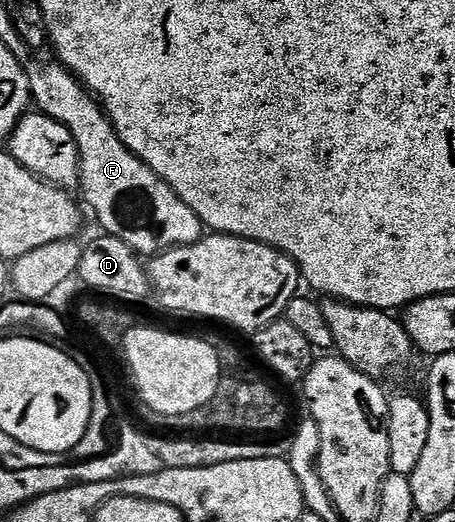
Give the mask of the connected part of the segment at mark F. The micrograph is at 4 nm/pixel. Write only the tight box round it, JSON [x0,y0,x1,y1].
[29,63,204,255]

